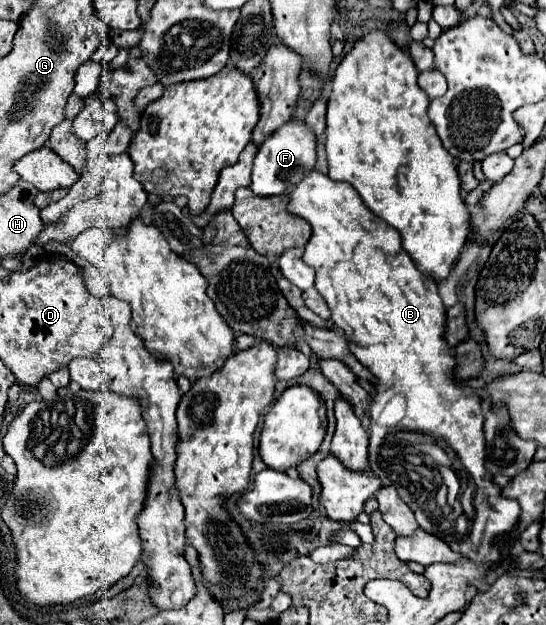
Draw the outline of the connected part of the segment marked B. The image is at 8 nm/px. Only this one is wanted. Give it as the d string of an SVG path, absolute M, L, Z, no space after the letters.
M307 170L303 180L289 190L287 210L289 214L311 224L313 234L305 246L303 260L315 268L315 288L327 300L331 322L347 334L353 354L377 378L369 408L371 470L377 478L381 478L381 486L393 486L393 480L411 480L413 486L415 480L415 516L419 526L445 540L453 552L477 562L501 562L501 552L497 550L493 538L515 528L519 520L519 504L515 500L501 498L499 488L491 482L493 476L483 466L485 438L481 400L475 394L467 396L451 376L455 352L443 340L445 306L437 294L435 280L417 270L401 246L399 232L377 218L363 204L357 190L347 182L337 182L327 174Z

